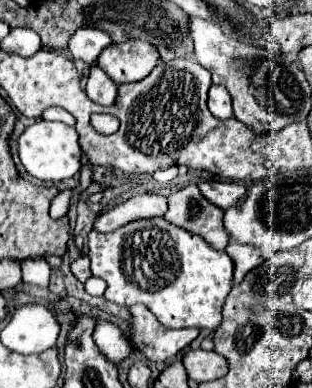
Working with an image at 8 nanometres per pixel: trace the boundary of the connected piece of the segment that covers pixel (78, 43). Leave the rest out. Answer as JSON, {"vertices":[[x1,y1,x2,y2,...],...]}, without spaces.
{"vertices":[[79,28,69,40,69,52,85,64,95,62,107,46,111,46,111,38,101,28]]}

